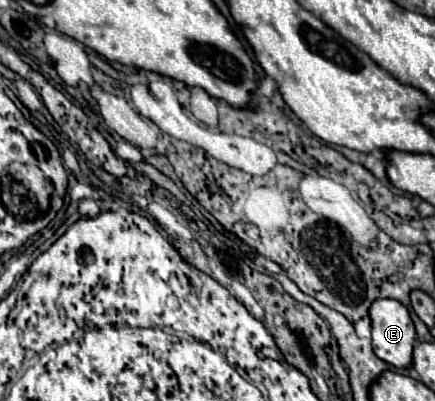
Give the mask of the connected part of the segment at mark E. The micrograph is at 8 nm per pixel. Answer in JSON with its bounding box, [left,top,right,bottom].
[370,299,416,369]

